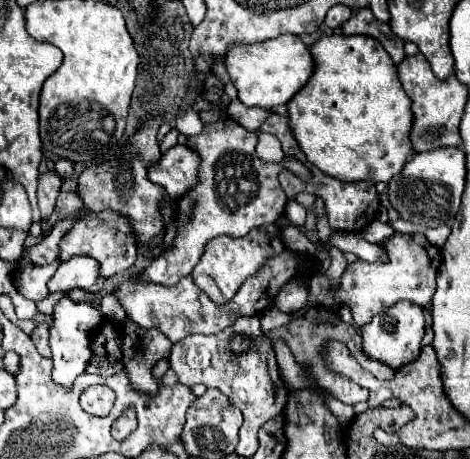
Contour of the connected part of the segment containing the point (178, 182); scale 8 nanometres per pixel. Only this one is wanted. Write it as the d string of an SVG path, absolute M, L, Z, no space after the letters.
M178 143L170 147L158 165L150 167L150 181L162 185L170 199L178 201L194 183L198 183L198 155L186 147L186 143Z

